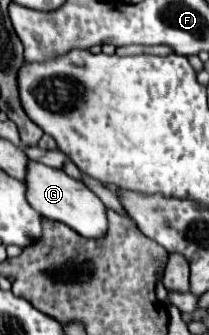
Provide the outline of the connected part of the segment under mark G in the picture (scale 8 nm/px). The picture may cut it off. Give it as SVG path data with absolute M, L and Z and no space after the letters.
M28 161L30 167L26 169L26 199L30 205L44 217L52 221L62 221L74 231L78 231L82 237L104 237L108 229L106 221L106 207L104 203L82 183L72 177L68 177L62 169L50 169L48 165L42 165L38 161Z

